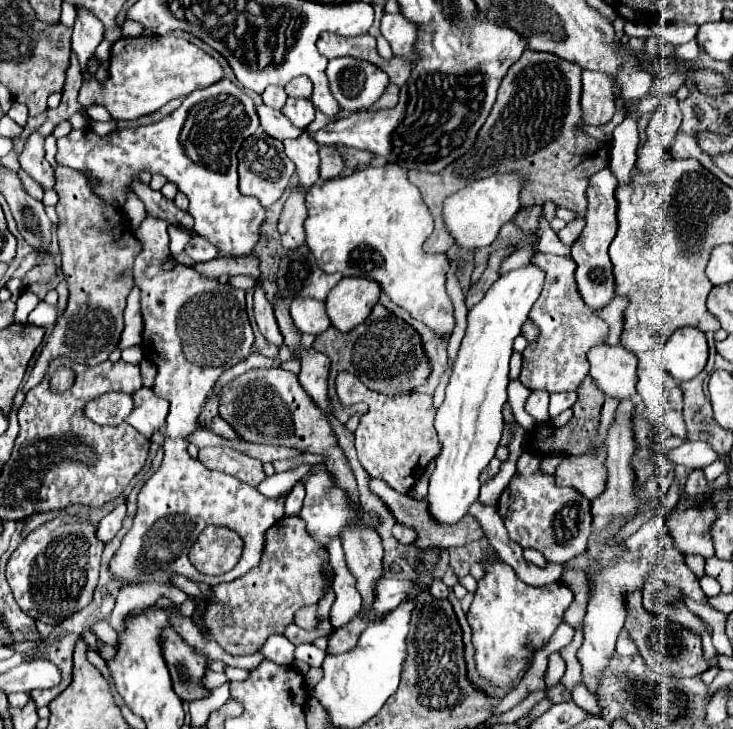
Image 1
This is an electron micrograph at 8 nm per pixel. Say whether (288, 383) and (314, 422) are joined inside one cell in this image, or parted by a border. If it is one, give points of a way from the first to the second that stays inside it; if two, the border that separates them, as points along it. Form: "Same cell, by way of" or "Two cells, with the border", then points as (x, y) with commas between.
Same cell, by way of (294, 384), (304, 410)

